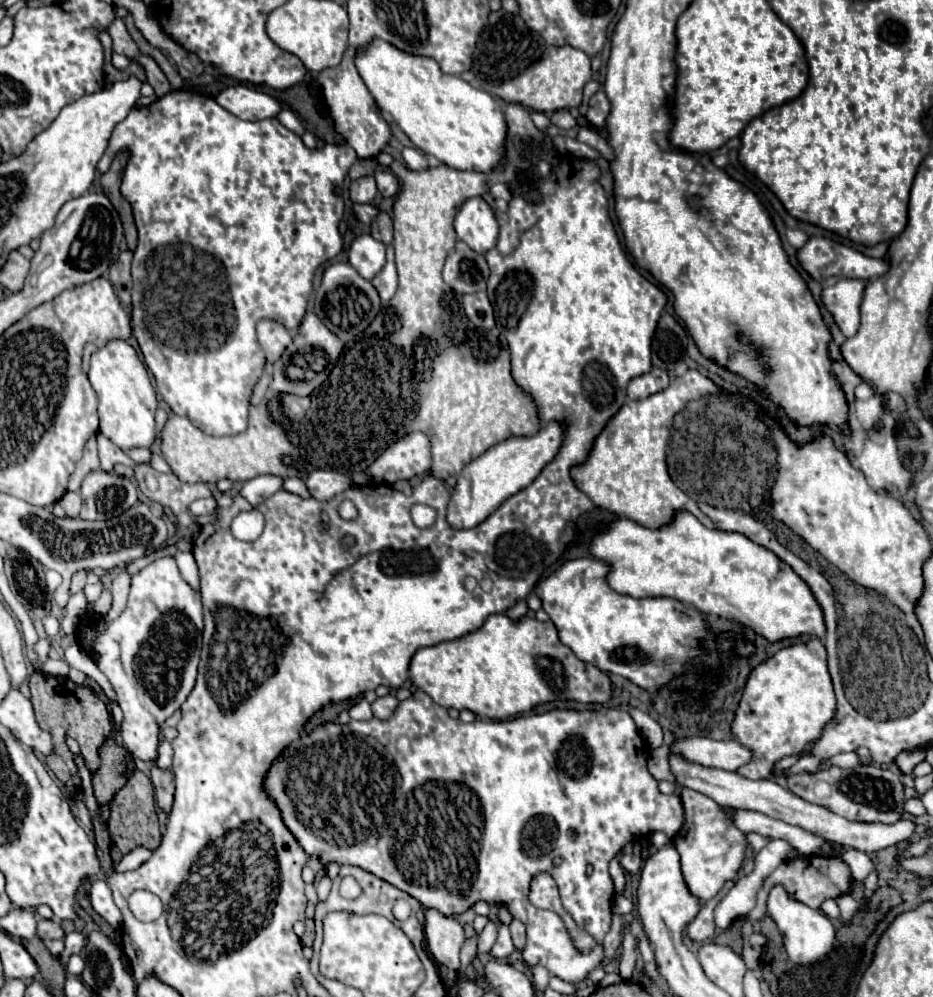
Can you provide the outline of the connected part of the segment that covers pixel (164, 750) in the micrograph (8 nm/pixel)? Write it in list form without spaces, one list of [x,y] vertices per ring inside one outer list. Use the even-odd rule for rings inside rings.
[[[162,740],[160,748],[158,748],[158,762],[156,764],[160,768],[172,766],[172,744],[170,744],[170,740]]]

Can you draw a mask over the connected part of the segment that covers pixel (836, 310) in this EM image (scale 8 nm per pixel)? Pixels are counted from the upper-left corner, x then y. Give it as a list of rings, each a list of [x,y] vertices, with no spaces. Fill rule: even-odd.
[[[842,278],[834,286],[826,286],[822,290],[822,300],[846,338],[852,338],[858,332],[860,302],[864,296],[864,289],[863,281]]]

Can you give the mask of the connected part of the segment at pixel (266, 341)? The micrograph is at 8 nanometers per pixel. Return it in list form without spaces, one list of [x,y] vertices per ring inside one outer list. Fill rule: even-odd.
[[[260,320],[256,326],[256,332],[258,332],[258,342],[264,348],[268,362],[276,362],[282,356],[284,348],[292,342],[290,332],[276,320]]]

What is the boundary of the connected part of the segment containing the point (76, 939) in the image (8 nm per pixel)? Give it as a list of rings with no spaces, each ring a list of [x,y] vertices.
[[[78,932],[66,934],[66,936],[64,936],[64,952],[60,954],[62,964],[66,966],[68,958],[70,958],[72,954],[80,954],[82,948],[84,948],[84,936],[82,936],[82,934],[78,934]]]

